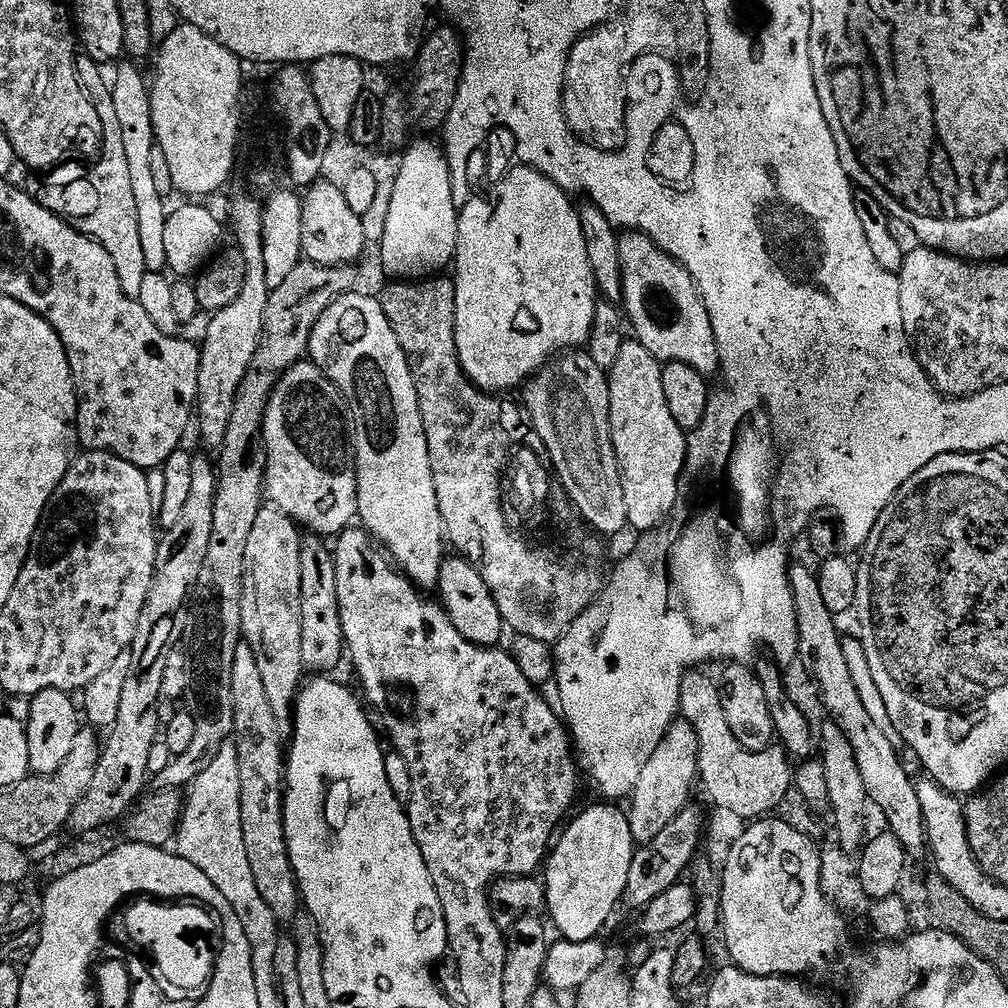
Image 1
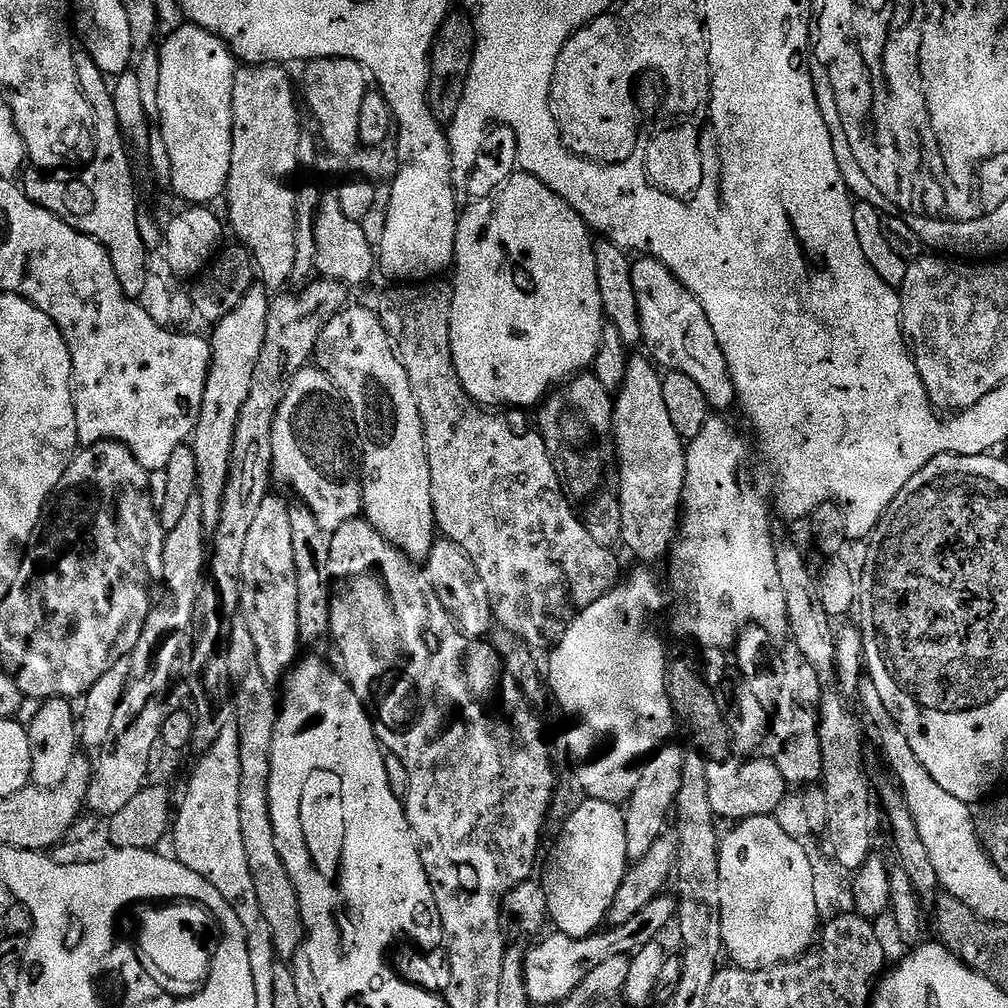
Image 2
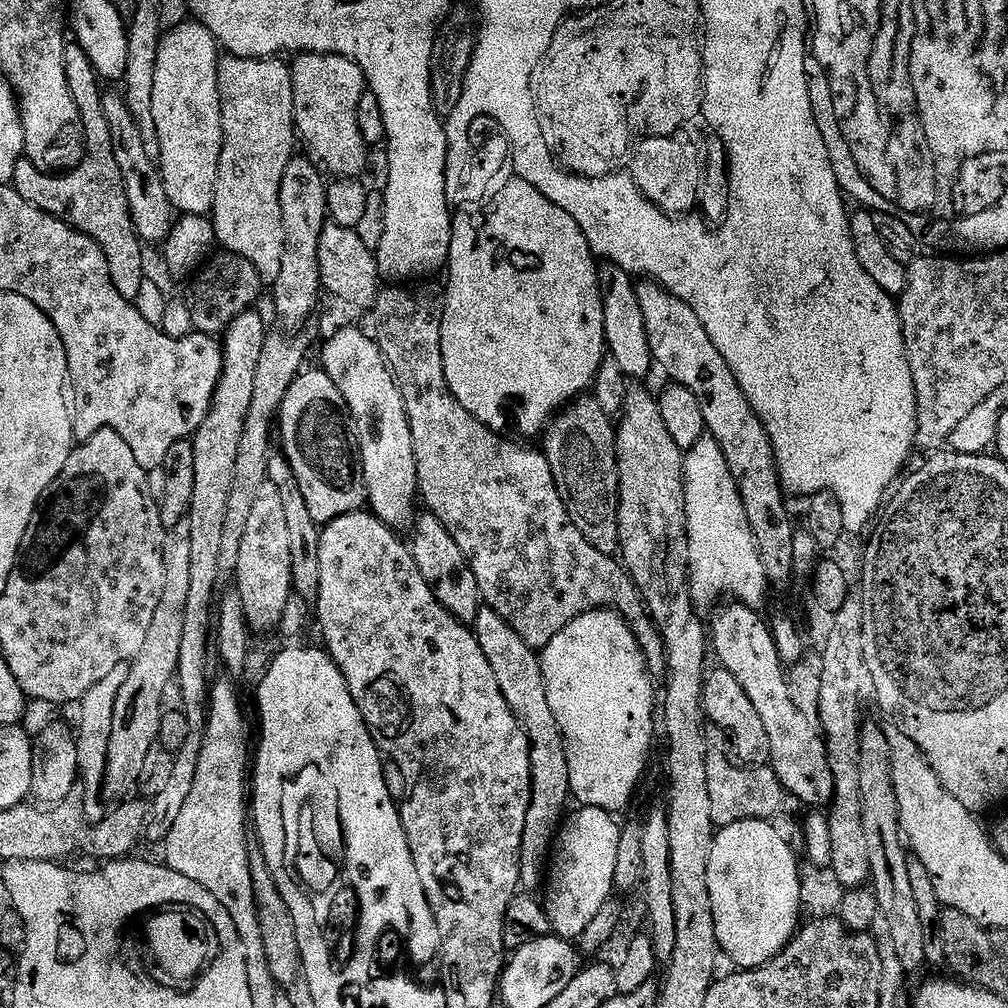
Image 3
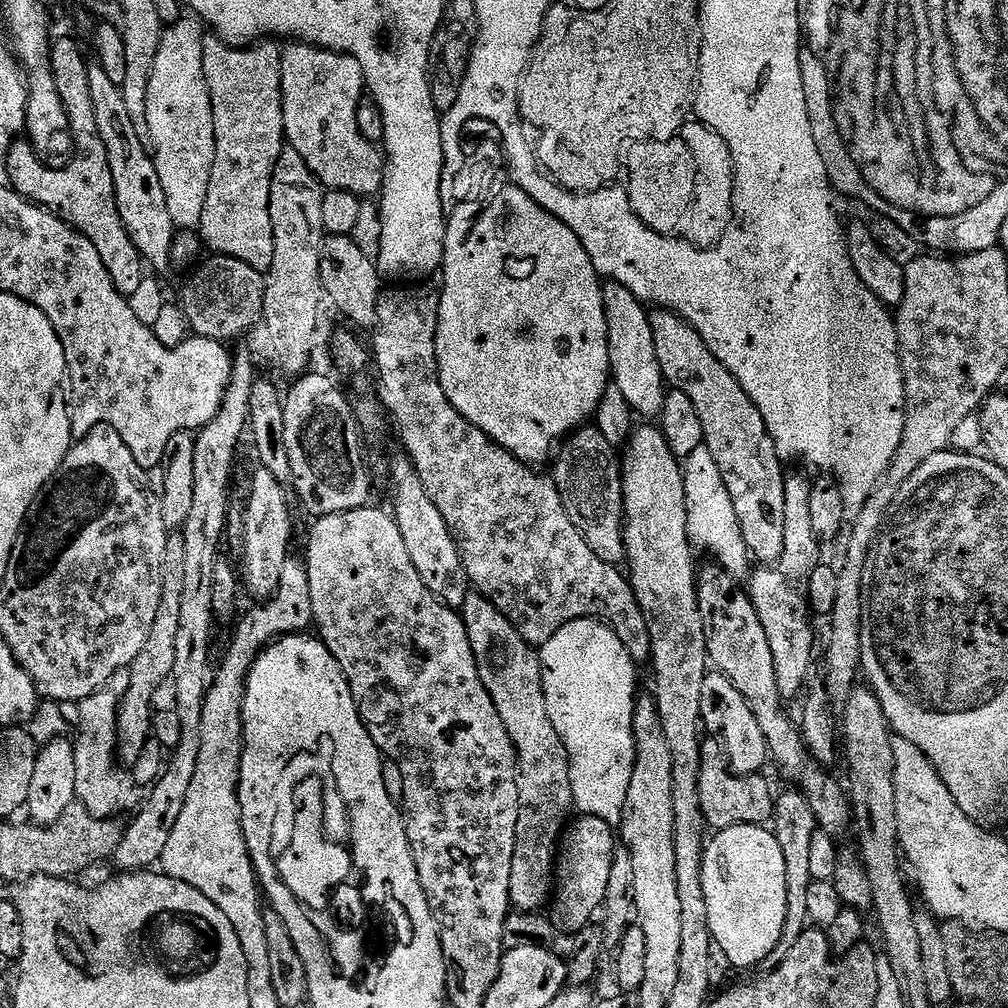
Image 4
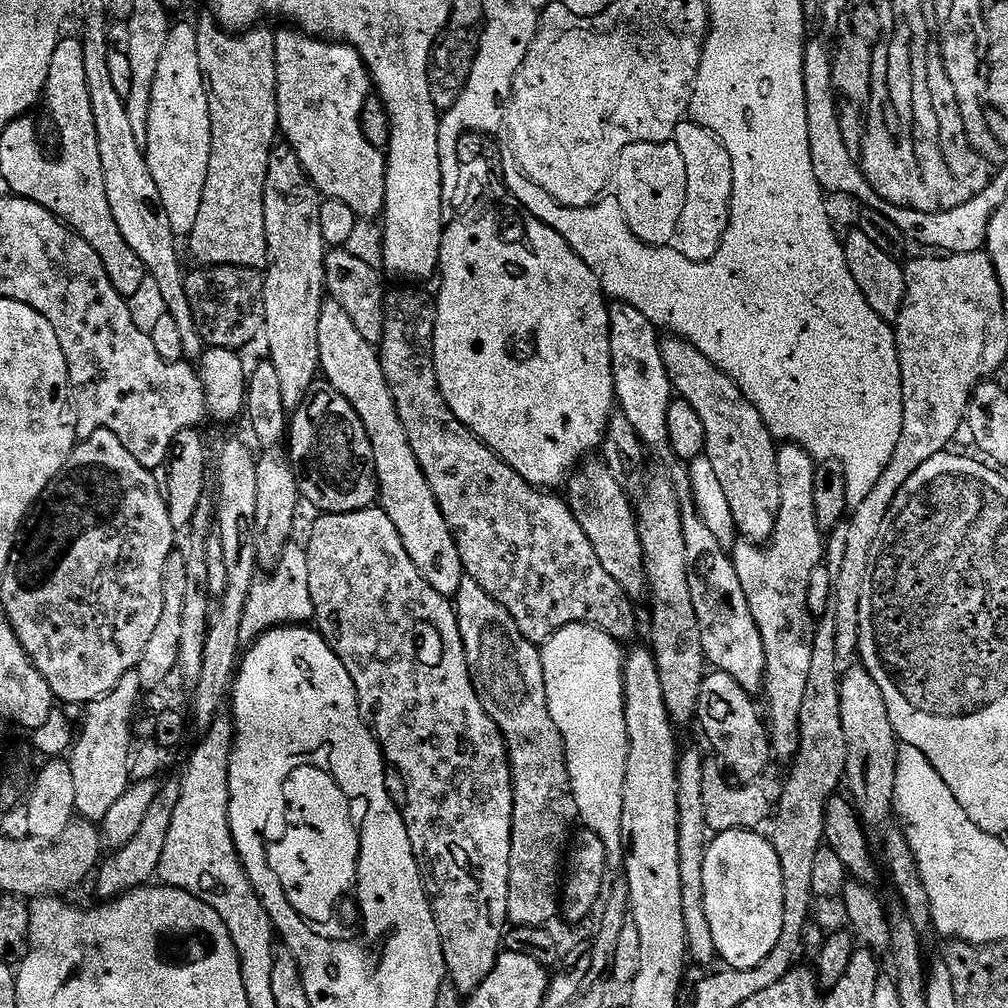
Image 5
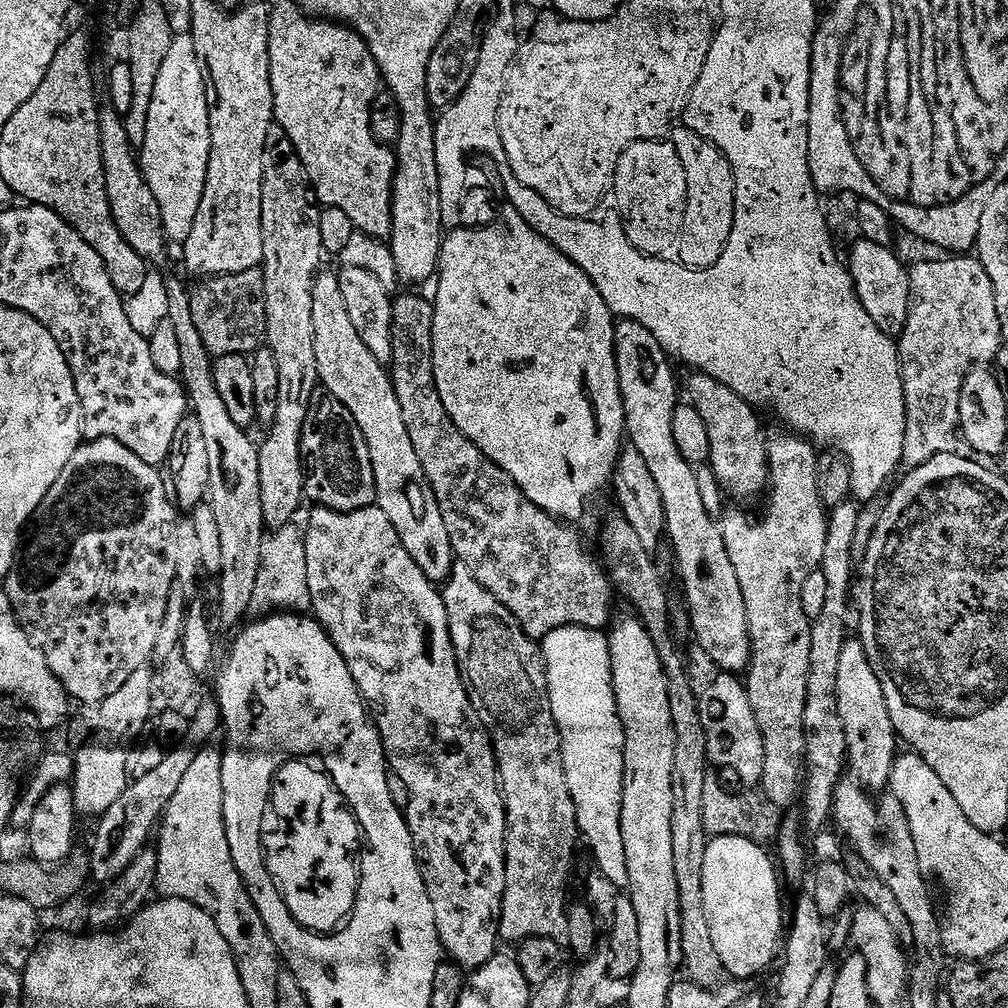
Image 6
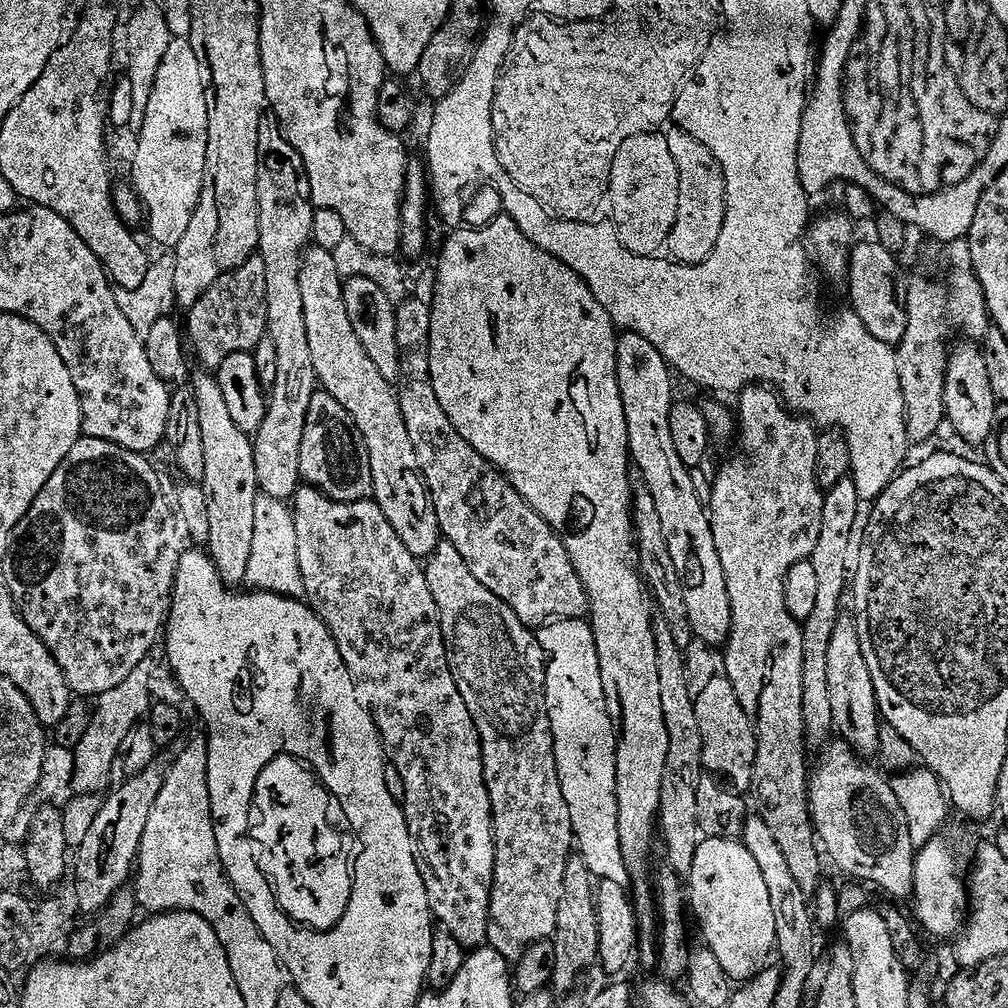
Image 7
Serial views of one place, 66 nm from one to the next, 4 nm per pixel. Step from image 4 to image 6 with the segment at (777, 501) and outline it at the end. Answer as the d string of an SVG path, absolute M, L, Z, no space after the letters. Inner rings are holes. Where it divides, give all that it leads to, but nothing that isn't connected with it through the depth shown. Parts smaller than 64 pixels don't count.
M693 371L688 380L687 399L702 414L706 434L710 434L710 472L736 500L756 500L765 495L768 486L768 441L760 429L757 409L743 400L730 386L705 372Z

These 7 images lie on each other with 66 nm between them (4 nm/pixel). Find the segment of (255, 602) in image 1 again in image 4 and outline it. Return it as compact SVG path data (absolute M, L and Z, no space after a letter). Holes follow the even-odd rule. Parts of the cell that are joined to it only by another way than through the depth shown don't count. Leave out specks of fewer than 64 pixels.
M257 467L252 478L252 493L248 496L245 509L244 539L244 572L242 584L256 598L271 598L282 582L284 567L290 559L288 547L292 544L292 512L288 509L289 489L284 487L270 474L270 470Z

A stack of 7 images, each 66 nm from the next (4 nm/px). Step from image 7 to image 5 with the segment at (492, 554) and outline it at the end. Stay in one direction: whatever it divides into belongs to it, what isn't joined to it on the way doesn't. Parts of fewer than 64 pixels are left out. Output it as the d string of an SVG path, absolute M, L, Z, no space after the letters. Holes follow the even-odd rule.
M420 286L400 287L404 288L396 288L393 292L391 289L384 298L384 337L380 339L378 345L380 365L384 371L386 382L390 386L390 394L396 403L398 418L402 418L402 426L406 426L406 438L410 438L410 450L414 450L414 458L418 458L418 466L422 466L422 474L426 474L426 482L430 482L430 490L434 490L434 498L442 510L442 518L446 518L446 526L450 526L452 537L456 539L458 554L462 558L462 566L467 579L478 582L478 586L482 586L482 590L486 590L486 594L490 594L490 598L499 602L508 611L510 618L514 618L518 630L522 630L525 638L537 646L543 645L545 640L551 640L557 634L563 633L566 628L582 624L593 624L596 628L602 628L610 633L616 641L626 642L636 632L636 616L632 613L633 601L625 596L622 586L618 586L618 582L614 582L614 578L610 578L610 574L606 574L602 562L598 562L598 554L594 554L594 546L590 546L590 538L586 538L586 530L582 530L582 526L578 526L572 509L568 507L567 503L561 497L559 500L558 497L552 496L556 494L545 494L536 485L526 482L526 478L522 478L509 464L502 462L502 458L495 456L465 424L458 422L458 418L454 418L450 406L446 406L446 398L442 398L442 390L438 386L438 374L434 370L436 301L433 293L431 291L429 293L423 292L420 289L423 287Z

